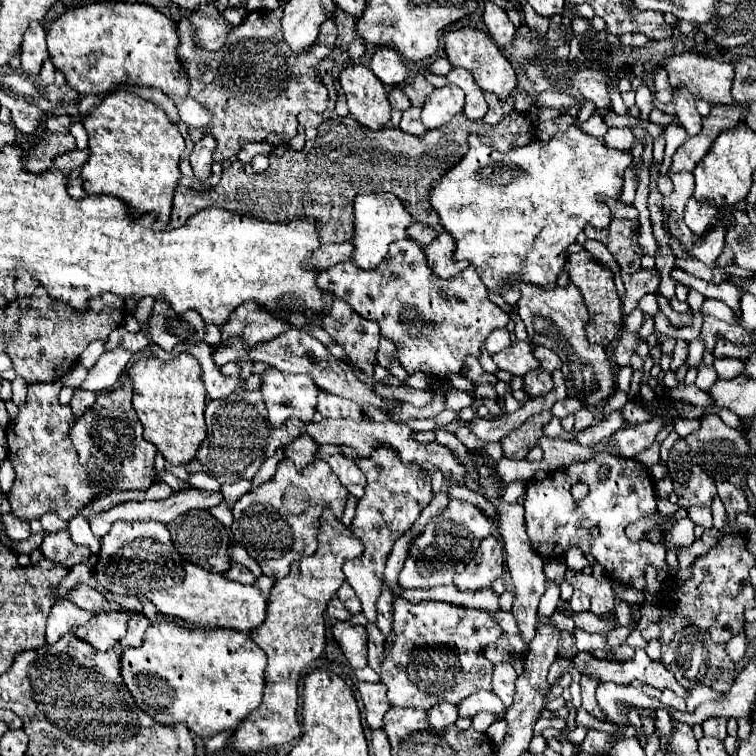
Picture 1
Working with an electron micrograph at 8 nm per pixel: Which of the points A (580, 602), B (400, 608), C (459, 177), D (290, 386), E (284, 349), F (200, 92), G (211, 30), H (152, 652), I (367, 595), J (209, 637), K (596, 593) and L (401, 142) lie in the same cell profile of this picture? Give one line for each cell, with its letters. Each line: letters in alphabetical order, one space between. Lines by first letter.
A
B
C
D
E
F
G
H J
I
K
L

